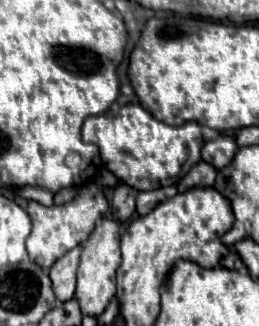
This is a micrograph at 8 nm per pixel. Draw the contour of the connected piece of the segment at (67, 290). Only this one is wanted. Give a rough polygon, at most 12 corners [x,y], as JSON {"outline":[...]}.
{"outline":[[82,248],[66,252],[52,268],[50,280],[58,300],[74,298]]}

